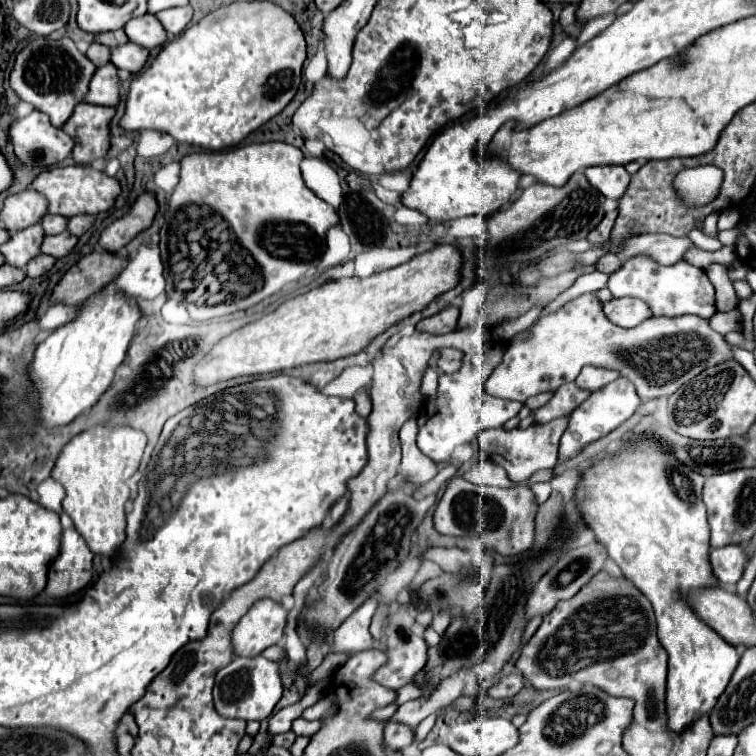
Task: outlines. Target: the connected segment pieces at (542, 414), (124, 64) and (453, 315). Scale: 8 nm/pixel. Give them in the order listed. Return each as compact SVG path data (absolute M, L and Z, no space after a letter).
M565 383L563 387L559 387L555 391L555 395L551 397L551 401L547 405L531 411L531 419L533 419L535 425L543 425L543 423L549 423L557 417L567 417L587 397L589 397L589 391L579 389L575 383Z
M131 41L111 49L111 63L117 69L127 69L131 73L139 73L143 69L147 57L149 57L149 51L137 43L131 43Z
M447 305L439 313L427 317L427 319L421 319L417 323L417 329L429 331L435 335L443 335L443 333L451 333L457 327L457 319L459 319L459 309L455 305Z

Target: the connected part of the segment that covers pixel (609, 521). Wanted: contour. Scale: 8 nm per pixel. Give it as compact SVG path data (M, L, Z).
M635 441L635 443L623 443L621 449L613 455L605 455L597 465L589 467L583 471L583 477L581 477L581 483L575 491L575 501L577 501L577 507L579 511L583 513L583 519L585 523L595 531L595 537L597 541L605 547L607 555L621 567L623 575L627 579L631 579L635 583L635 587L651 601L653 605L653 611L655 611L655 617L657 617L657 635L659 635L659 643L665 647L667 655L669 655L669 675L667 675L667 715L669 715L669 729L673 731L683 731L687 725L691 725L695 719L699 719L703 713L709 713L715 705L715 701L719 699L719 695L725 691L727 683L731 681L731 675L735 673L737 669L737 663L739 663L739 653L733 645L727 645L689 605L689 593L697 591L697 589L705 589L705 587L715 587L719 585L713 577L713 571L711 571L711 563L709 563L709 551L711 551L711 545L709 545L709 525L707 525L707 513L705 513L705 507L703 507L703 499L701 499L701 489L703 489L703 483L705 483L705 477L687 469L685 465L679 465L675 461L675 457L667 451L663 451L661 447L655 447L653 441Z

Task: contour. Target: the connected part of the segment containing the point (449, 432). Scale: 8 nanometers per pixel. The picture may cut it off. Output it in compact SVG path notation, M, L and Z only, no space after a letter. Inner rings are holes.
M497 349L487 351L487 359L481 363L481 367L475 367L473 363L463 363L463 367L451 375L439 377L439 389L437 389L437 405L425 405L417 423L419 423L419 433L417 433L417 445L419 449L433 459L435 463L447 463L453 455L453 451L459 445L471 443L477 439L479 431L491 429L491 427L501 427L507 419L515 417L523 403L519 401L509 401L509 399L497 399L491 397L485 391L485 381L491 375L493 367L497 365Z

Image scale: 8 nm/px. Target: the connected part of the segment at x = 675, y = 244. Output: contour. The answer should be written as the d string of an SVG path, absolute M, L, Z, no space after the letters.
M649 233L649 235L637 235L633 237L625 247L625 257L633 257L637 253L651 255L661 265L673 265L683 259L685 251L693 247L693 241L689 237L673 237L663 233Z

